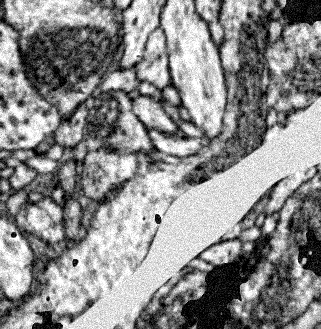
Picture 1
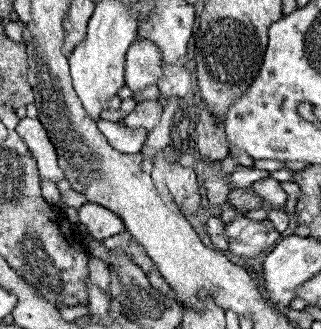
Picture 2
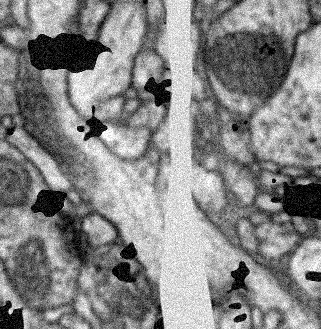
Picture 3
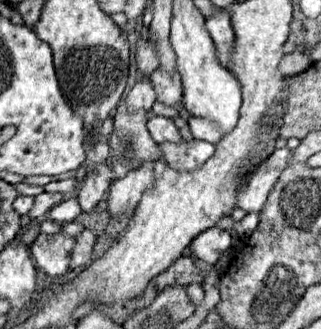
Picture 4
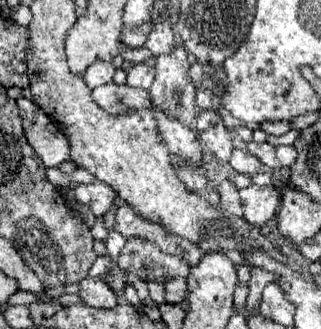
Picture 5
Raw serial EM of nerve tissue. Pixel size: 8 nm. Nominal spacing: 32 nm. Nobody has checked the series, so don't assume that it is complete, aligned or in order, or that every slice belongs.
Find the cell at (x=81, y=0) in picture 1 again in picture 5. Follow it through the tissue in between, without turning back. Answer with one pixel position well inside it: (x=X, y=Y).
(x=216, y=10)

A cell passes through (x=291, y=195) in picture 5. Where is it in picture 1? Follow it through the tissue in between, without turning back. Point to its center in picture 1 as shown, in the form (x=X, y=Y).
(x=1, y=249)

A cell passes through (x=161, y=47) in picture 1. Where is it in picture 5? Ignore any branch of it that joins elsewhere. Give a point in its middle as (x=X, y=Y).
(x=137, y=38)

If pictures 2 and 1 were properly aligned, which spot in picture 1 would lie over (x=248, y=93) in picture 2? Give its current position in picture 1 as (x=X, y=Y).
(x=39, y=93)

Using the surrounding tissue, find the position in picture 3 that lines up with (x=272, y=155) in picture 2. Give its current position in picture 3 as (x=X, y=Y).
(x=296, y=162)

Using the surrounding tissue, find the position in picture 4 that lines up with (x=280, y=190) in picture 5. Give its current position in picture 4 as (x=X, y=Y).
(x=29, y=240)

